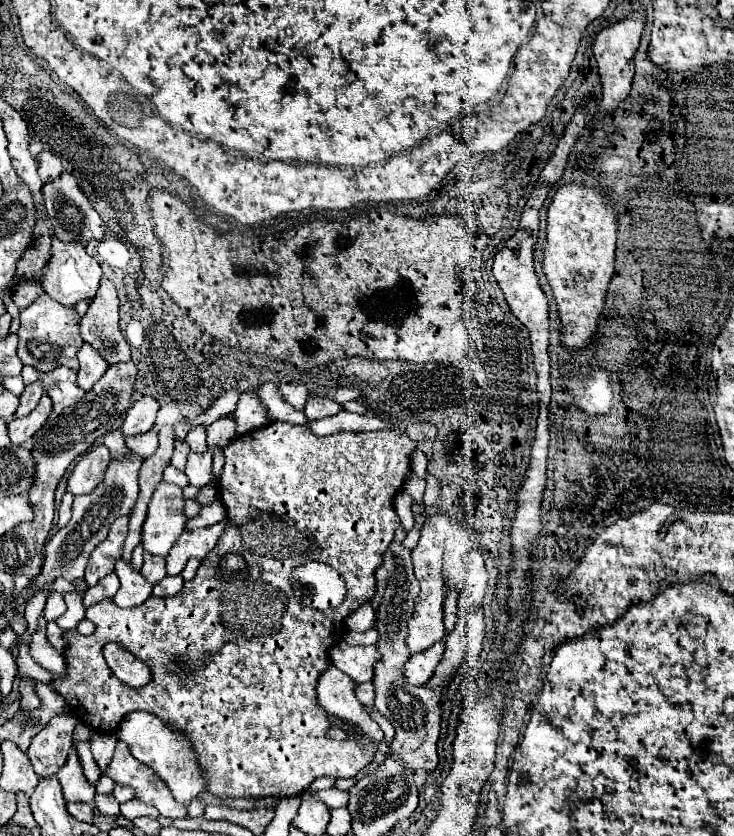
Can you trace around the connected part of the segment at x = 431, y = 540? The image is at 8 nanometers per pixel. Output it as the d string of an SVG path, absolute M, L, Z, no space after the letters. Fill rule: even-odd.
M432 507L428 511L428 519L420 531L418 545L412 549L412 563L414 563L414 575L420 583L420 595L414 601L414 613L408 621L408 635L406 635L406 647L410 653L420 653L428 647L432 647L436 641L444 637L444 625L442 625L442 603L444 603L444 579L442 579L442 553L444 553L444 541L448 533L448 517L438 511L438 507Z

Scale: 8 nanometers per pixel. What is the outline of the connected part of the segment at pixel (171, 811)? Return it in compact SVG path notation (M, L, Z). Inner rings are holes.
M118 741L114 759L110 767L104 771L104 775L112 777L120 785L132 787L138 793L140 801L154 805L164 817L182 819L188 815L186 805L180 805L172 797L168 785L160 777L156 777L156 773L152 773L148 765L136 761L136 757L128 753L128 745L124 745L124 741Z

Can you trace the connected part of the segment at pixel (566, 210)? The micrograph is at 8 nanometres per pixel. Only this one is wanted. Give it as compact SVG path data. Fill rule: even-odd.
M564 185L556 191L546 221L542 269L562 321L560 345L566 351L586 349L596 335L606 289L614 273L616 215L596 189L586 185Z

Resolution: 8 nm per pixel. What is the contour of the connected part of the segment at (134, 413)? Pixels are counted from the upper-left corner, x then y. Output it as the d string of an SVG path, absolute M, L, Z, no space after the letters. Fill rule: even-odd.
M140 397L126 415L126 421L122 425L124 435L138 435L148 431L154 425L156 411L158 411L158 401L154 397Z

